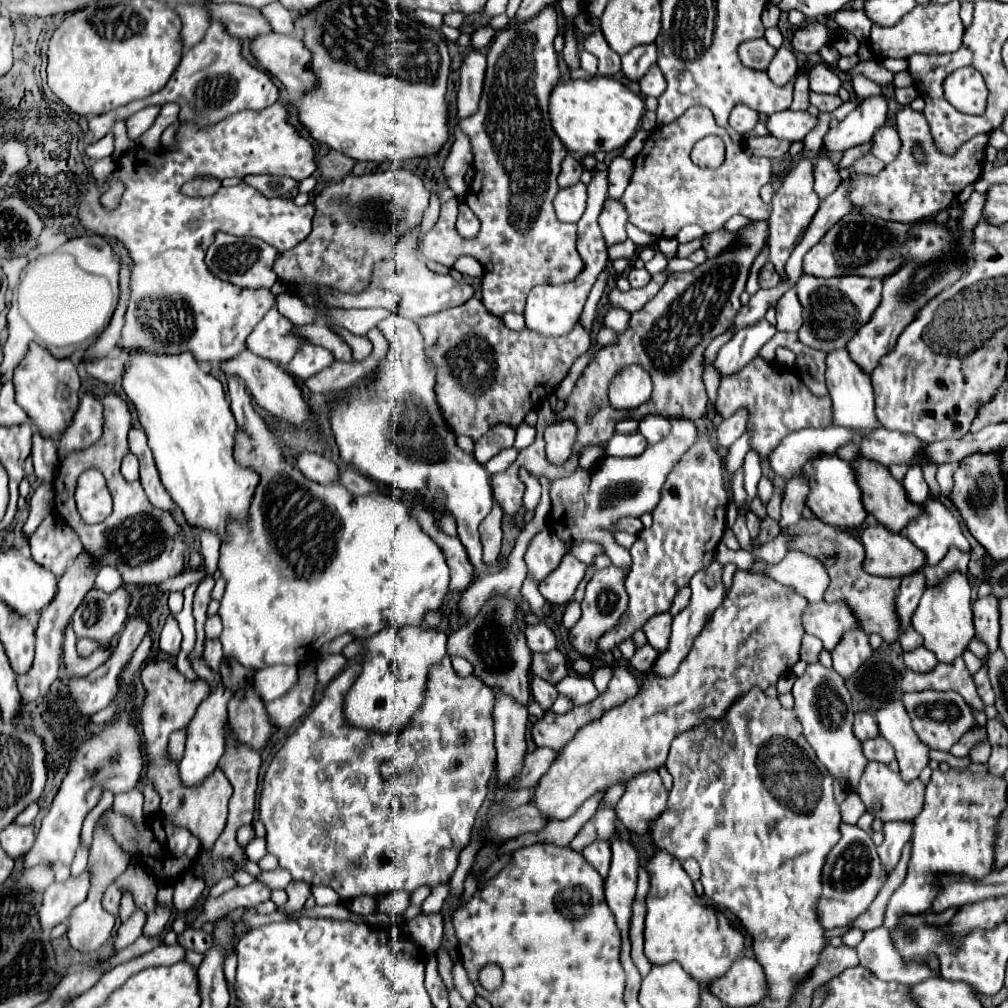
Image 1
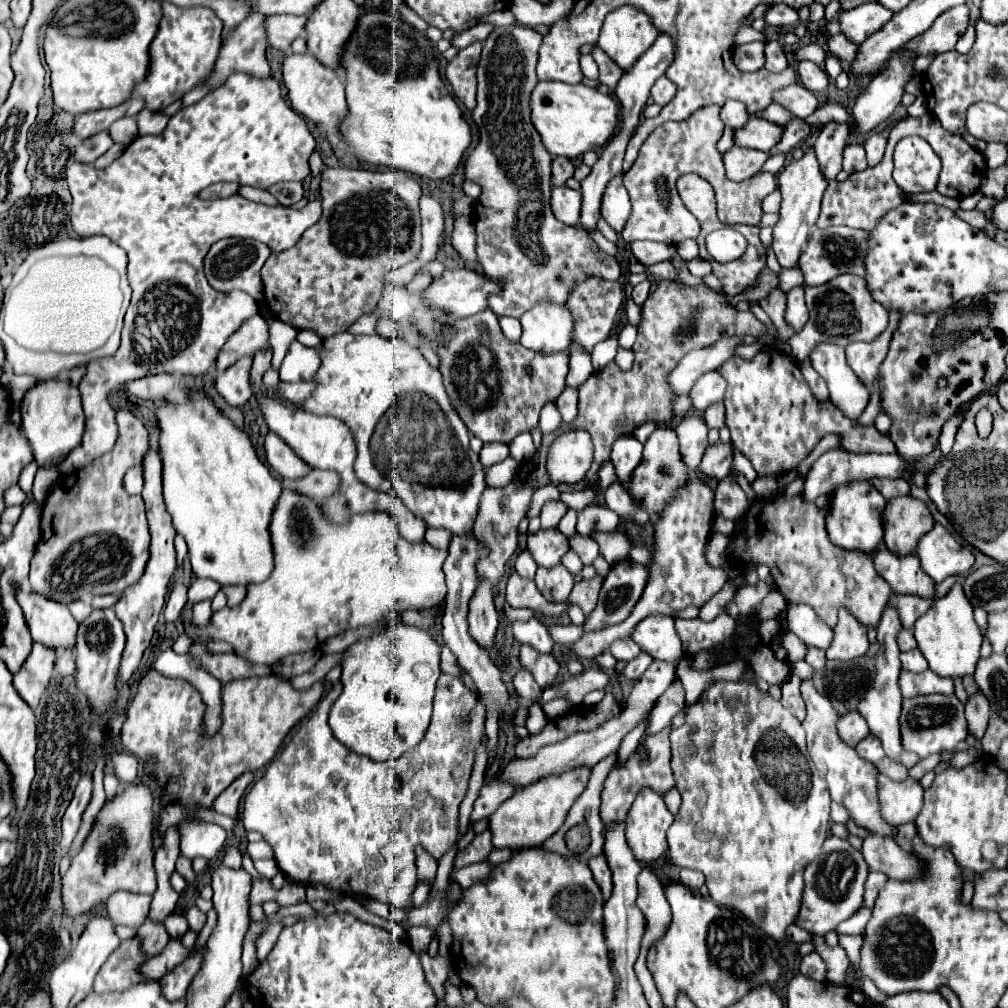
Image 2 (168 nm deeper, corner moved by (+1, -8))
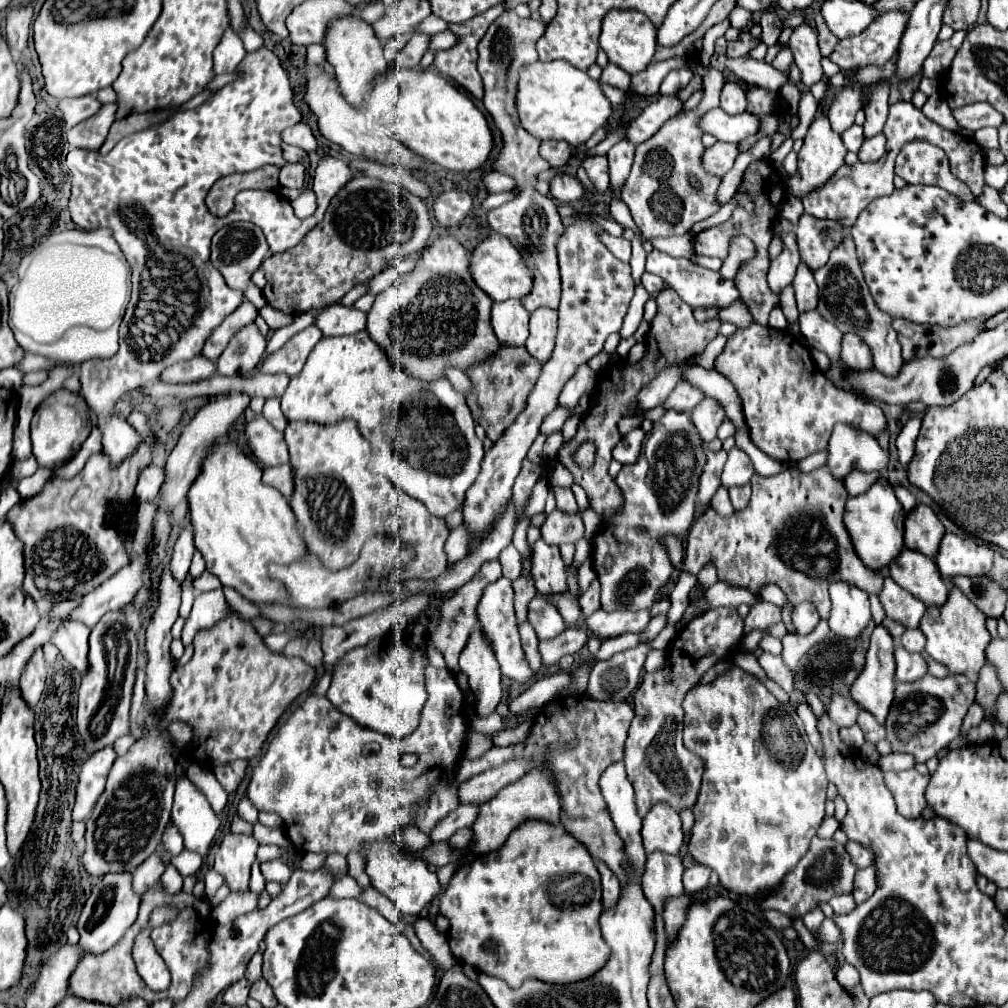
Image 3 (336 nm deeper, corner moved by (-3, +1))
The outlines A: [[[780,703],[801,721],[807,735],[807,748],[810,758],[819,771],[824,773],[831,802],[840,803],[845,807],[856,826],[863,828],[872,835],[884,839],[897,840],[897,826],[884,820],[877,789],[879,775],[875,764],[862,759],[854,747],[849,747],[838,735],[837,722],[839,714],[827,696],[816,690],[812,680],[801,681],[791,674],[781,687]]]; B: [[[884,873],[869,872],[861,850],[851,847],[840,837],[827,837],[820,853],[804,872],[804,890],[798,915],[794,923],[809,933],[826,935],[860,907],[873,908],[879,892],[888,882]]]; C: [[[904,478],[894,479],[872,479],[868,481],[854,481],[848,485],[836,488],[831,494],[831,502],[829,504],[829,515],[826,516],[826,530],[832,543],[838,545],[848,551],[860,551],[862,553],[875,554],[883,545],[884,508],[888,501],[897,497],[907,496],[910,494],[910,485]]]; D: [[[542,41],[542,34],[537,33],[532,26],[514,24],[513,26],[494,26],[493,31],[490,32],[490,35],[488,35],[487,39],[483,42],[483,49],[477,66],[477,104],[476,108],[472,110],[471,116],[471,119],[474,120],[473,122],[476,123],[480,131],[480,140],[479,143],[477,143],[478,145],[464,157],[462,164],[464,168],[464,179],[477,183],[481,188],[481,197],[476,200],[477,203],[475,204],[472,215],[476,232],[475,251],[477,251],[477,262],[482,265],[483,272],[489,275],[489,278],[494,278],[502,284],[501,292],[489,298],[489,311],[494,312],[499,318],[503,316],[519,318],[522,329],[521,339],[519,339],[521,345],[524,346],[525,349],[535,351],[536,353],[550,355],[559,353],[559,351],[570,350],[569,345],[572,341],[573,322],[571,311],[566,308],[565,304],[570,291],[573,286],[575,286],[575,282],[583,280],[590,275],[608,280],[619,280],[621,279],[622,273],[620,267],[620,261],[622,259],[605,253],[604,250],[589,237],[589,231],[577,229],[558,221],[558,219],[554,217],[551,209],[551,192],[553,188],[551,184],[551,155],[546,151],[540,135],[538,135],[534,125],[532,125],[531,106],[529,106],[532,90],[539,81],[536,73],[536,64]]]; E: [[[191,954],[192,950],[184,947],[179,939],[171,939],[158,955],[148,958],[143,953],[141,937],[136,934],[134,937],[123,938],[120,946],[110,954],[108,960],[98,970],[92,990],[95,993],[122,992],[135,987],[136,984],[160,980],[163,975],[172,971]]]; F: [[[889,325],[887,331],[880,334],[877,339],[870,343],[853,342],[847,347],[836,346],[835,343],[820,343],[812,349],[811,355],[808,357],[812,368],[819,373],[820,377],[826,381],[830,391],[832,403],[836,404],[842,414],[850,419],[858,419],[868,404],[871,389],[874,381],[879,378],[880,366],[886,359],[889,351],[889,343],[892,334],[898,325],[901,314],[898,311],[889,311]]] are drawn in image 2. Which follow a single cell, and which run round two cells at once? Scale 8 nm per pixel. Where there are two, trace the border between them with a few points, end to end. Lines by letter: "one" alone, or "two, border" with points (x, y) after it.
A: two, border (802, 681), (799, 689), (806, 709), (802, 722)
B: two, border (869, 872), (864, 884), (863, 905)
C: two, border (871, 481), (878, 491), (887, 501)
D: two, border (564, 304), (539, 301), (519, 318)
E: two, border (149, 959), (140, 969), (151, 979)
F: two, border (845, 348), (844, 354), (847, 365), (870, 390)

